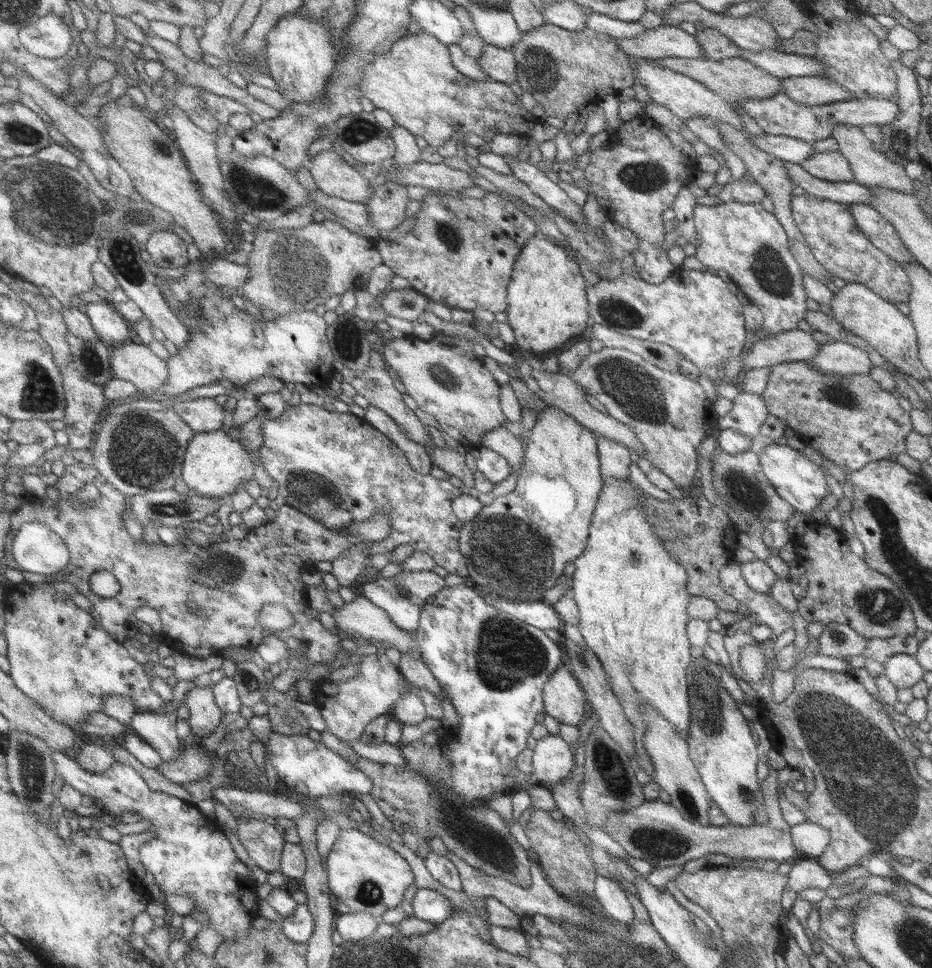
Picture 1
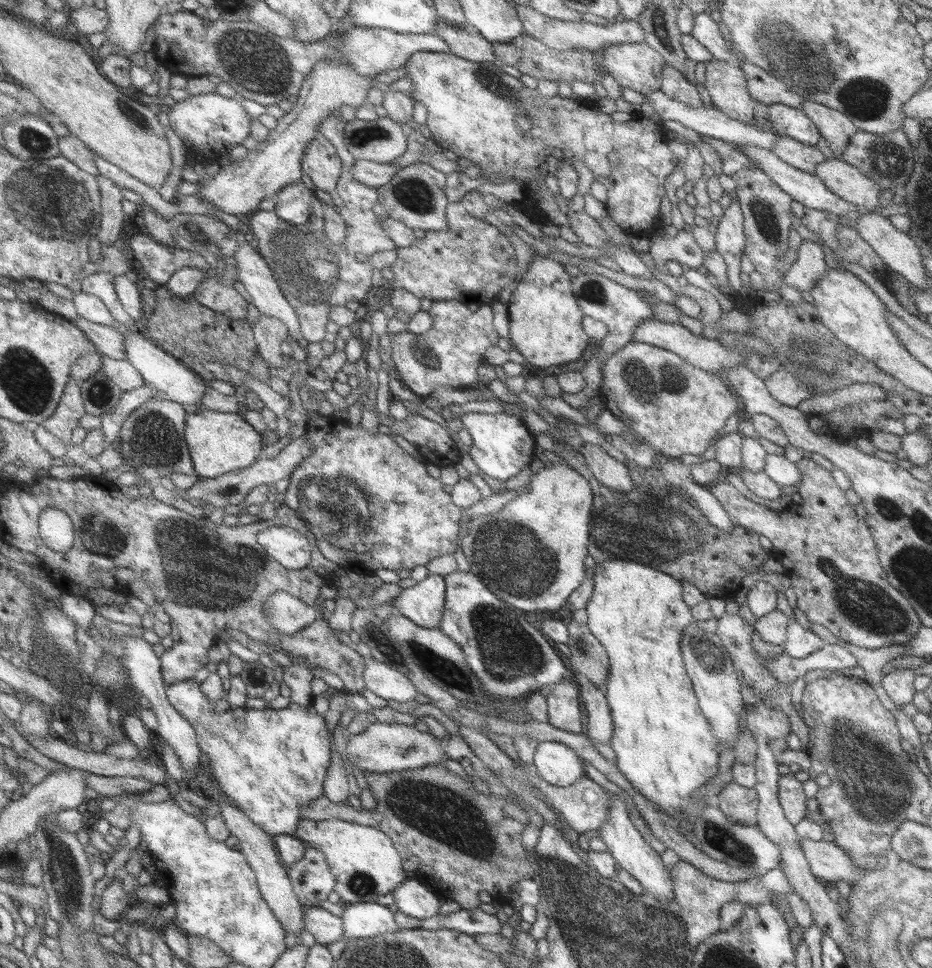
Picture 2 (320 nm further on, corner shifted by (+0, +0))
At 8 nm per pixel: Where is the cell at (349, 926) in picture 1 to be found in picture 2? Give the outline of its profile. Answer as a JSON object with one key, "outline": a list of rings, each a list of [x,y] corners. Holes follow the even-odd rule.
{"outline":[[[361,902],[345,905],[342,916],[344,939],[373,939],[387,933],[397,933],[399,926],[393,912],[377,902]]]}

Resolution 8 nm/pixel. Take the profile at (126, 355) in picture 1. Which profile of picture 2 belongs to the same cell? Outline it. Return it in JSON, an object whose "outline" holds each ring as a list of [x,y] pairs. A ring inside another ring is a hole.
{"outline":[[[78,316],[74,323],[87,335],[102,355],[115,360],[126,359],[126,340],[117,326],[105,326]]]}

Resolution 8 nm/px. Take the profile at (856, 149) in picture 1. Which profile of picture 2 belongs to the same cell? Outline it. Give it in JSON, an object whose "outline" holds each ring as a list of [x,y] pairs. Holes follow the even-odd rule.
{"outline":[[[803,100],[799,109],[815,125],[821,138],[832,150],[834,158],[839,159],[850,136],[857,131],[855,125],[842,112],[811,100]]]}

